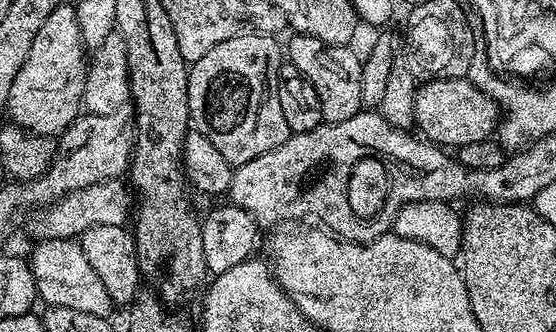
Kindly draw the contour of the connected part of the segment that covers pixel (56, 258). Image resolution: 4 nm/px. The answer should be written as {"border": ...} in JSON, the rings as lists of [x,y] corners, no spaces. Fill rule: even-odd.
{"border":[[[48,238],[36,246],[39,247],[29,257],[29,265],[36,281],[35,293],[42,301],[44,298],[47,306],[71,308],[77,312],[89,312],[93,316],[110,315],[113,303],[109,292],[105,292],[105,284],[97,280],[75,238]]]}

